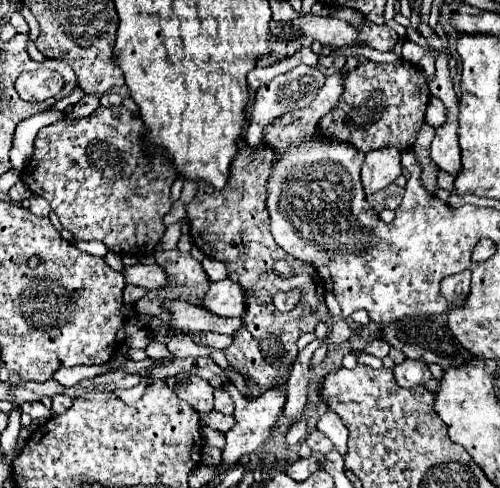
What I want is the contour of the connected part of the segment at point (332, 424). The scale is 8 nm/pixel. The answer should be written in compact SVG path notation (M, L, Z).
M327 409L327 411L323 413L323 417L321 417L319 423L317 423L317 429L333 441L333 445L337 447L337 451L339 451L341 455L345 455L345 449L347 449L345 445L347 445L347 435L349 435L349 431L347 431L347 427L341 423L341 419L335 415L333 409Z

